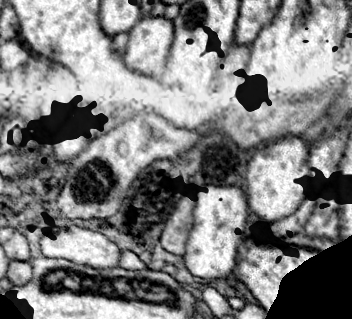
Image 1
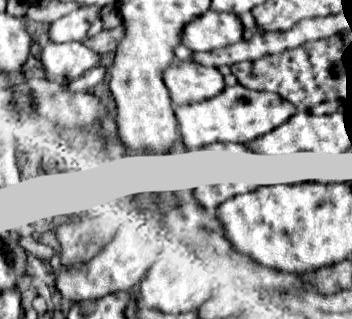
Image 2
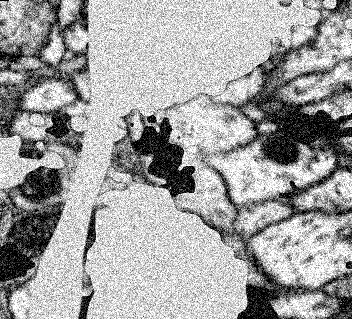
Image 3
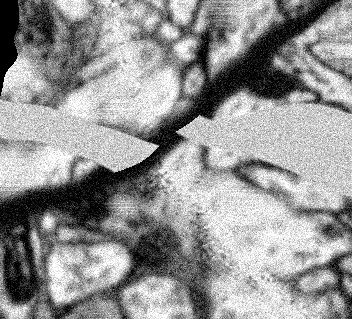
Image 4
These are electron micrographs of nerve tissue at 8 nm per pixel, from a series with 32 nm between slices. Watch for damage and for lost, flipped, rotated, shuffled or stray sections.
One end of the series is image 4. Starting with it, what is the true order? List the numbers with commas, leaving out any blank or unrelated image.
4, 3, 1, 2

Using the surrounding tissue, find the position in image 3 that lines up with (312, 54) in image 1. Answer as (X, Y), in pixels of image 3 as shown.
(325, 259)

